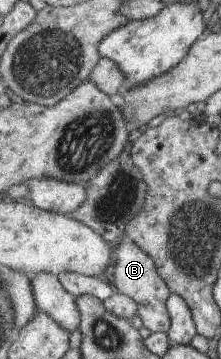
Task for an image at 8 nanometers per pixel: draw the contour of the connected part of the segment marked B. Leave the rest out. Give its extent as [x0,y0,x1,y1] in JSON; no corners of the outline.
[113,239,172,333]

